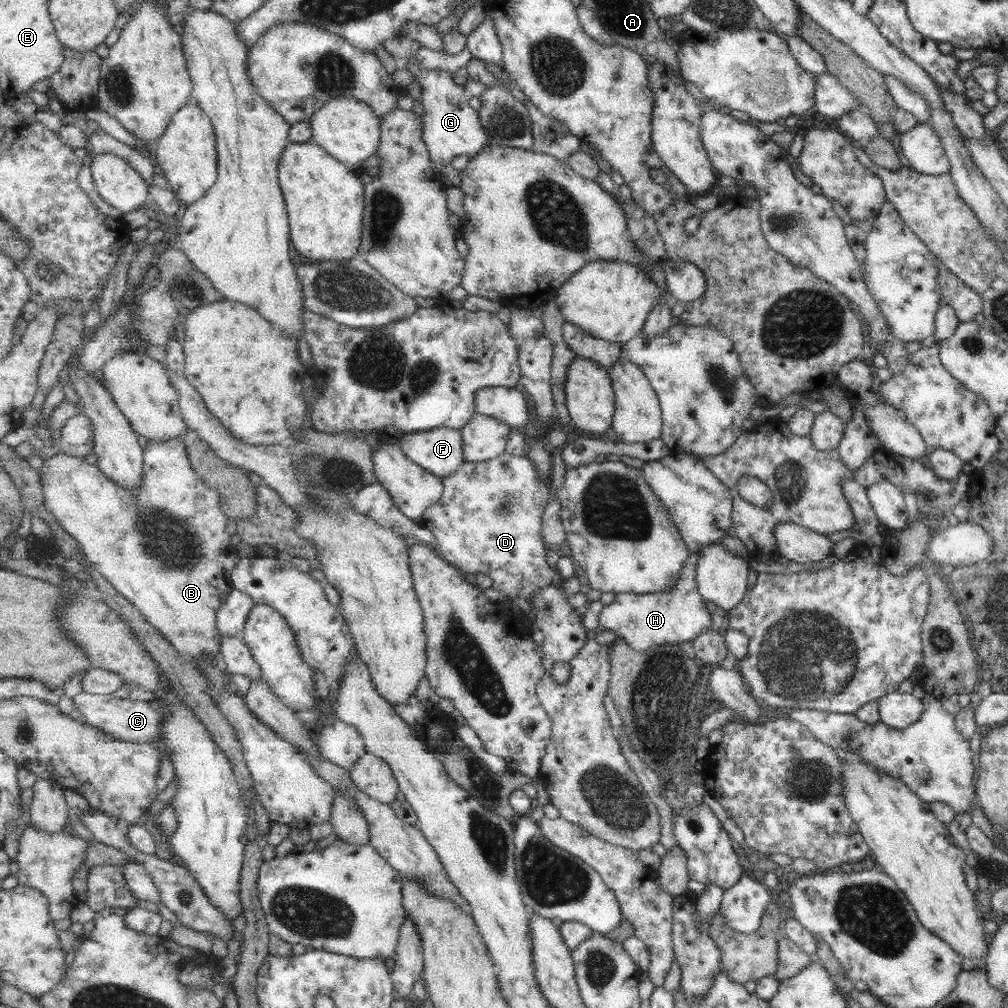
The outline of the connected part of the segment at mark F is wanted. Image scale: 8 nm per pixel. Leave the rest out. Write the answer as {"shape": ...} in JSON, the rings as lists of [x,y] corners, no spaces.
{"shape":[[[440,427],[404,434],[400,443],[414,462],[443,478],[457,473],[467,463],[463,431],[457,428]]]}

